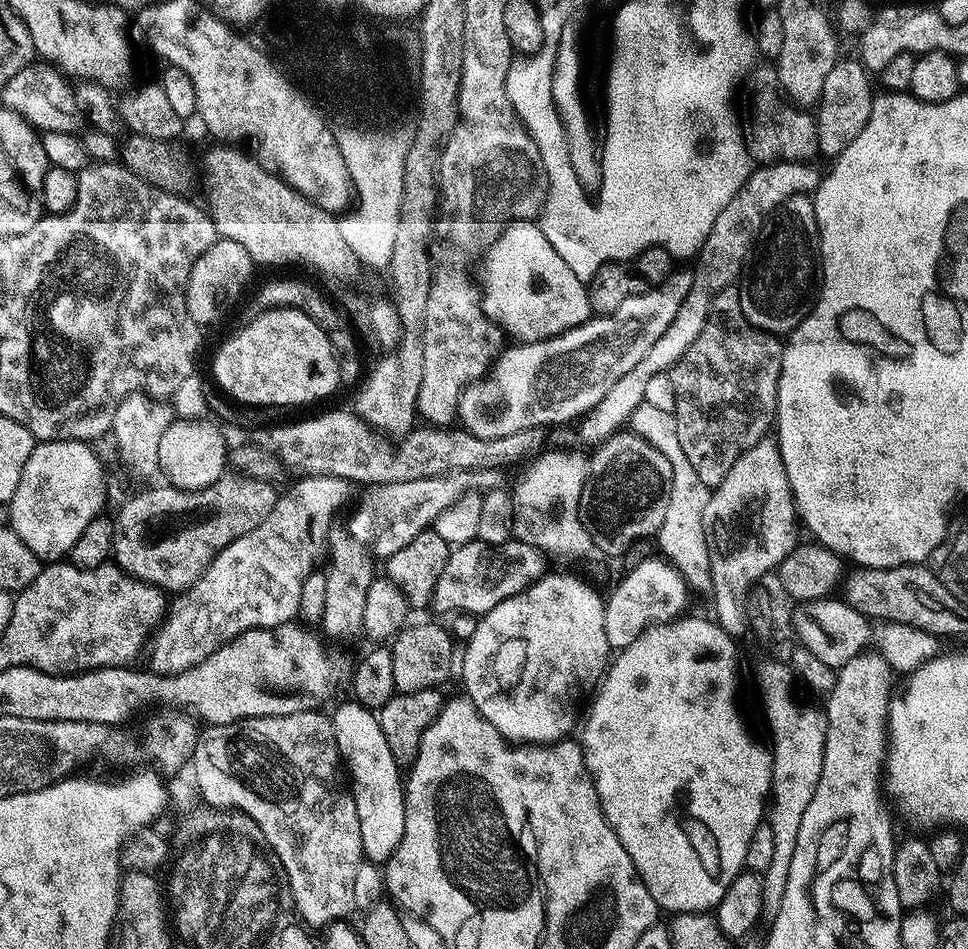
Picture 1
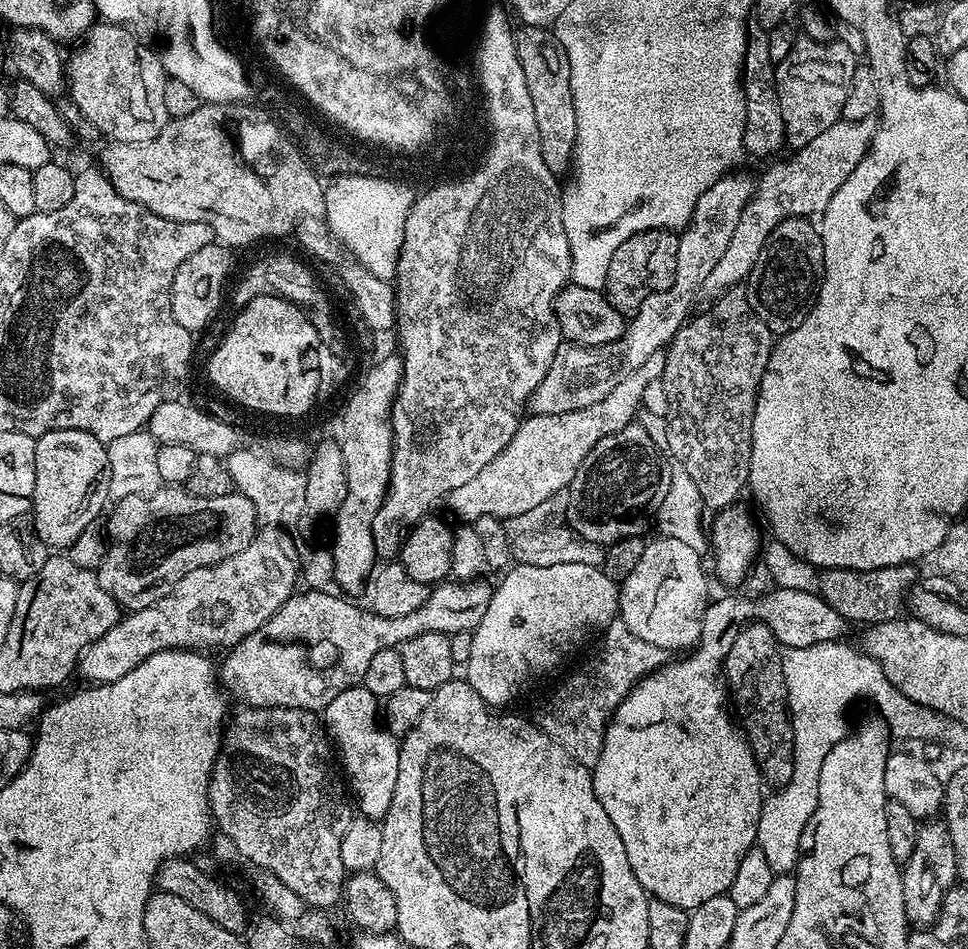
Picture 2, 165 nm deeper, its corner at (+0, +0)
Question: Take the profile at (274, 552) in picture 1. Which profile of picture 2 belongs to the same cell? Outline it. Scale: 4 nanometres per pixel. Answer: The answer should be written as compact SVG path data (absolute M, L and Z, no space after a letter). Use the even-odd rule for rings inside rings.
M261 527L256 537L238 554L226 558L217 564L202 566L198 570L190 570L186 578L182 578L158 602L146 606L137 612L128 612L113 628L106 630L98 642L89 644L78 661L79 675L84 675L85 681L93 685L118 682L125 674L130 674L134 666L138 666L146 658L164 652L167 648L182 648L185 650L208 650L204 648L221 648L227 650L242 638L254 634L286 603L297 591L298 573L302 564L298 559L293 533L281 527Z

